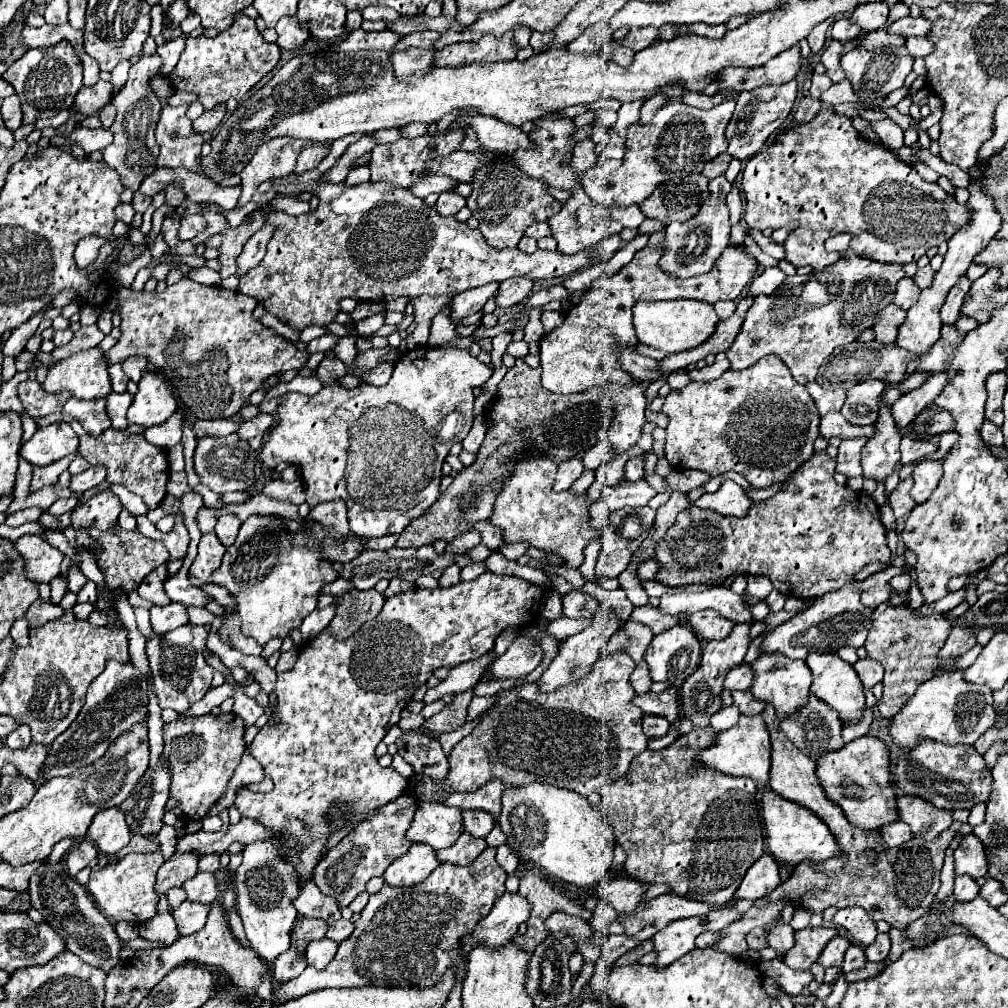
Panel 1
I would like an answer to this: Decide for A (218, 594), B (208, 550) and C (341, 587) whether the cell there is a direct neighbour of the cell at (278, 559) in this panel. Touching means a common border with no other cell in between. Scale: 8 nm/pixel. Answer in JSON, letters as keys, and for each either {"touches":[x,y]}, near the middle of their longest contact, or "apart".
{"A":{"touches":[227,590]},"B":{"touches":[219,565]},"C":{"touches":[326,584]}}

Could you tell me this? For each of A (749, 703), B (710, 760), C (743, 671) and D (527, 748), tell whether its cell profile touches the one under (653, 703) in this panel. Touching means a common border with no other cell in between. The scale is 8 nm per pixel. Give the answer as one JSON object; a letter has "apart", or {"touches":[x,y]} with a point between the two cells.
{"A":"apart","B":"apart","C":"apart","D":{"touches":[637,706]}}

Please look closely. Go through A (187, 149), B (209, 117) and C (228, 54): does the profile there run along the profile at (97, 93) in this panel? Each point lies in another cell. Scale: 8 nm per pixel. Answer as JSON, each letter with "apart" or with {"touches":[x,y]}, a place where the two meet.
{"A":"apart","B":"apart","C":"apart"}

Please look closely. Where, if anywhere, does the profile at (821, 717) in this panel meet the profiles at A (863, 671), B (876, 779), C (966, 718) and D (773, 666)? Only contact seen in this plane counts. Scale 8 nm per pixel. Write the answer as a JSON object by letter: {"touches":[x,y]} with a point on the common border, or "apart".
{"A":"apart","B":{"touches":[829,751]},"C":"apart","D":{"touches":[798,708]}}

